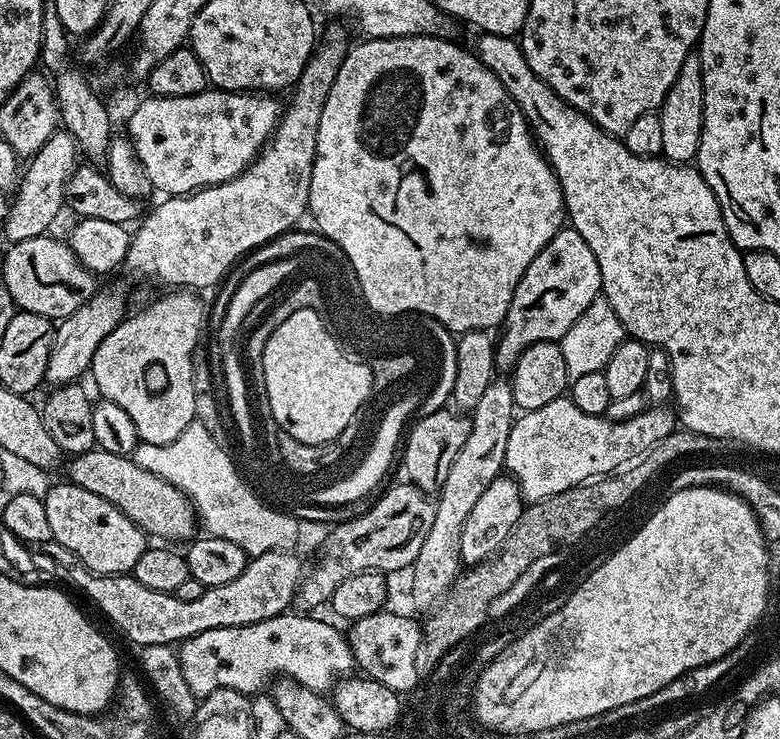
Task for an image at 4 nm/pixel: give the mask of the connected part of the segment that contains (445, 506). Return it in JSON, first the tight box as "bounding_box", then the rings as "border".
{"bounding_box":[410,379,518,605],"border":[[[503,379],[492,380],[482,393],[478,406],[472,408],[470,434],[462,450],[458,450],[454,466],[450,466],[450,474],[446,474],[446,482],[435,497],[434,526],[430,526],[430,534],[426,534],[426,542],[422,542],[422,550],[418,550],[418,558],[410,569],[412,596],[420,604],[435,605],[456,583],[462,572],[462,526],[466,526],[466,517],[470,510],[474,510],[478,498],[482,498],[486,486],[505,471],[506,442],[518,409],[514,404],[511,383]]]}

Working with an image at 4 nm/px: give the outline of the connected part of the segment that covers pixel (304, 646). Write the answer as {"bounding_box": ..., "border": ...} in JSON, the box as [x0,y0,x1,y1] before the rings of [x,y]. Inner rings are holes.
{"bounding_box":[179,614,354,698],"border":[[[281,614],[257,624],[202,630],[179,645],[182,678],[203,698],[219,688],[253,694],[277,679],[287,678],[321,694],[327,693],[354,668],[352,645],[342,631],[312,614]]]}

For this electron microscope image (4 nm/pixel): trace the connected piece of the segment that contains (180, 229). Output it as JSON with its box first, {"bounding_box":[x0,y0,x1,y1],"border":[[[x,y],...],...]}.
{"bounding_box":[123,29,346,290],"border":[[[330,29],[328,36],[332,41],[329,44],[321,43],[313,51],[291,89],[292,101],[283,109],[272,139],[256,155],[251,166],[242,175],[215,184],[212,188],[202,188],[187,196],[168,196],[161,199],[164,201],[135,225],[136,232],[134,228],[131,233],[132,241],[123,262],[125,269],[129,268],[140,280],[160,279],[164,284],[172,284],[168,286],[179,286],[184,290],[212,287],[215,289],[241,258],[253,252],[255,248],[269,244],[275,236],[293,231],[299,225],[296,223],[308,212],[310,178],[314,174],[314,158],[318,150],[318,122],[322,122],[322,106],[326,106],[330,86],[334,78],[338,78],[338,70],[346,51],[346,44],[336,40],[340,36],[338,29]]]}

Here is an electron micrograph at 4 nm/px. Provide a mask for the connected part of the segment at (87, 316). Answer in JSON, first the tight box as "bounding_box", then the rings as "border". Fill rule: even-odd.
{"bounding_box":[45,287,126,386],"border":[[[101,287],[90,297],[74,314],[65,316],[55,325],[50,350],[50,362],[46,366],[45,381],[52,386],[70,384],[79,381],[80,375],[87,373],[92,367],[92,359],[102,346],[102,338],[110,334],[126,318],[124,312],[124,296],[120,292],[111,292],[110,289]]]}

